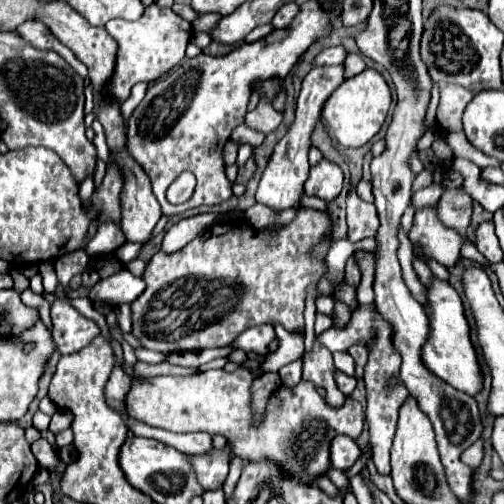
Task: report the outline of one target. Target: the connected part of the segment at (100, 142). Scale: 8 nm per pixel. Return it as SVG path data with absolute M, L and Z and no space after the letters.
M97 119L93 121L93 131L95 131L93 145L95 145L95 149L97 149L97 155L99 155L105 163L109 163L109 147L107 147L107 141L105 141L105 129L103 129L103 125L101 125Z

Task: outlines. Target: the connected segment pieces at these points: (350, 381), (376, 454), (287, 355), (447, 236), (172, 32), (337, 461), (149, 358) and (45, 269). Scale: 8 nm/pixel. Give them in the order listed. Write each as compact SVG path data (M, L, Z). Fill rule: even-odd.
M341 371L335 373L335 381L337 381L337 387L339 387L339 391L341 391L343 395L351 395L351 391L353 391L355 385L357 385L357 381L355 381L353 377L347 377L347 375L341 373Z
M359 305L357 311L353 313L351 321L345 327L331 327L325 331L319 341L329 349L329 351L347 351L351 345L365 345L369 359L365 365L363 381L367 389L367 425L369 425L369 435L371 435L371 445L373 445L373 463L381 475L389 475L389 449L395 437L395 427L397 427L397 417L399 409L409 397L409 391L405 389L403 383L389 385L391 377L399 377L401 369L401 355L393 345L393 329L391 325L381 317L375 305Z
M275 325L275 333L279 337L279 347L271 355L267 355L265 363L261 365L263 371L279 371L283 365L287 365L291 361L297 361L305 353L303 335L289 333L279 325Z
M437 205L415 211L413 227L407 231L407 237L411 243L421 247L423 257L441 263L447 269L457 265L461 259L461 247L467 239L439 221Z
M151 5L145 9L145 13L137 21L125 21L125 19L113 19L109 25L105 25L109 35L117 41L117 61L113 75L109 79L109 85L105 87L105 95L113 101L125 101L129 97L129 91L135 83L153 83L173 67L181 63L185 57L185 47L191 41L191 23L175 15L169 7Z
M337 435L333 439L333 467L347 471L359 457L361 457L361 447L355 439L347 435Z
M137 349L137 359L145 361L145 363L161 363L161 361L167 359L167 355L155 353L155 351L149 351L149 349Z
M39 263L39 273L43 277L43 289L45 289L45 293L55 293L59 281L57 281L53 265L51 263Z

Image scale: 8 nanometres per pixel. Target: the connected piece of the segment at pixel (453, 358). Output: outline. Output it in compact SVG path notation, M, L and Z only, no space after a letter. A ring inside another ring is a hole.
M433 277L433 285L429 291L429 305L433 311L431 317L431 333L429 333L429 341L423 347L421 359L427 365L429 371L433 371L439 379L443 379L445 383L449 383L451 387L467 393L467 395L477 395L483 389L483 371L477 359L477 351L471 343L471 327L465 315L465 307L463 301L459 297L459 293L439 281L437 277Z

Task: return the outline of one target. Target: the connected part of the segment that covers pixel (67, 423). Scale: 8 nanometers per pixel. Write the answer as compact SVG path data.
M57 409L53 419L51 419L51 425L49 425L49 431L51 433L59 433L63 429L69 429L71 427L71 413L65 411L65 409Z

